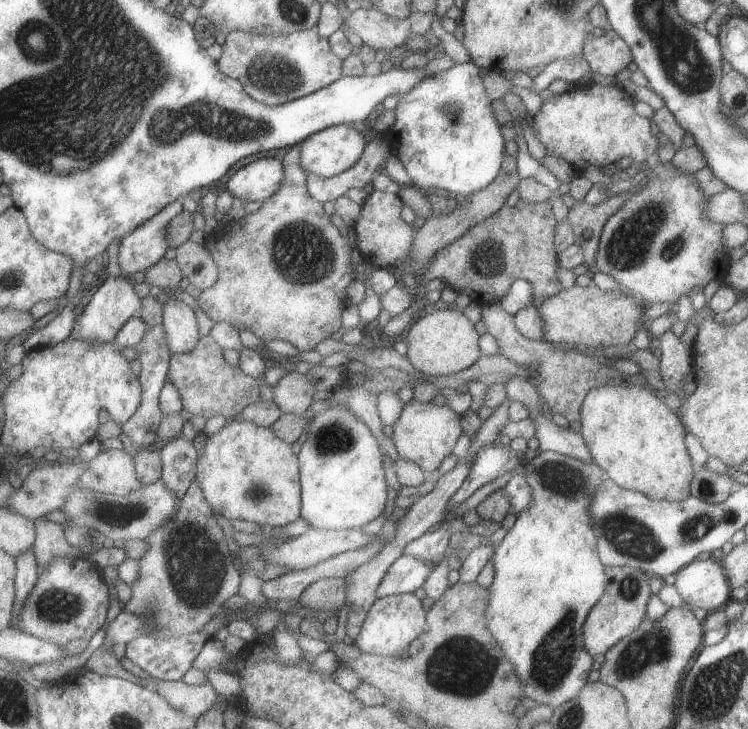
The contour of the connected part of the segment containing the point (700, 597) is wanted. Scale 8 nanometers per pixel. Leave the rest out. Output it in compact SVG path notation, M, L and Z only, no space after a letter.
M712 556L706 560L696 558L683 566L676 573L674 585L691 610L704 608L712 613L732 600L725 568Z

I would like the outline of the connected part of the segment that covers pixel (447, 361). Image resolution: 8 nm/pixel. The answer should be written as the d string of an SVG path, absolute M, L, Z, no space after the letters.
M454 307L438 309L421 318L411 328L407 356L426 376L448 376L474 365L482 356L482 351L479 347L479 335L474 323L464 316L460 307Z

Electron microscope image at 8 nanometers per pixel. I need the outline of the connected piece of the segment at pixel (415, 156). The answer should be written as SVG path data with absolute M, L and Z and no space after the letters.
M474 61L456 63L447 71L436 73L407 95L402 97L397 112L397 125L394 126L394 148L398 148L400 157L406 168L411 172L414 185L418 185L428 192L435 188L442 188L455 195L469 195L478 193L486 188L499 176L500 166L503 166L504 136L498 120L494 118L492 102L486 94L486 88L480 78L480 68Z

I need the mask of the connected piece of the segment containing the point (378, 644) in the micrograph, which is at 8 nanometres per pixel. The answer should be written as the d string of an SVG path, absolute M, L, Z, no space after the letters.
M404 593L401 595L388 595L379 598L377 603L371 608L366 619L362 634L355 640L363 653L374 653L375 655L384 655L387 657L403 657L411 650L412 644L418 641L423 632L427 629L429 612L426 611L424 602L416 593Z

